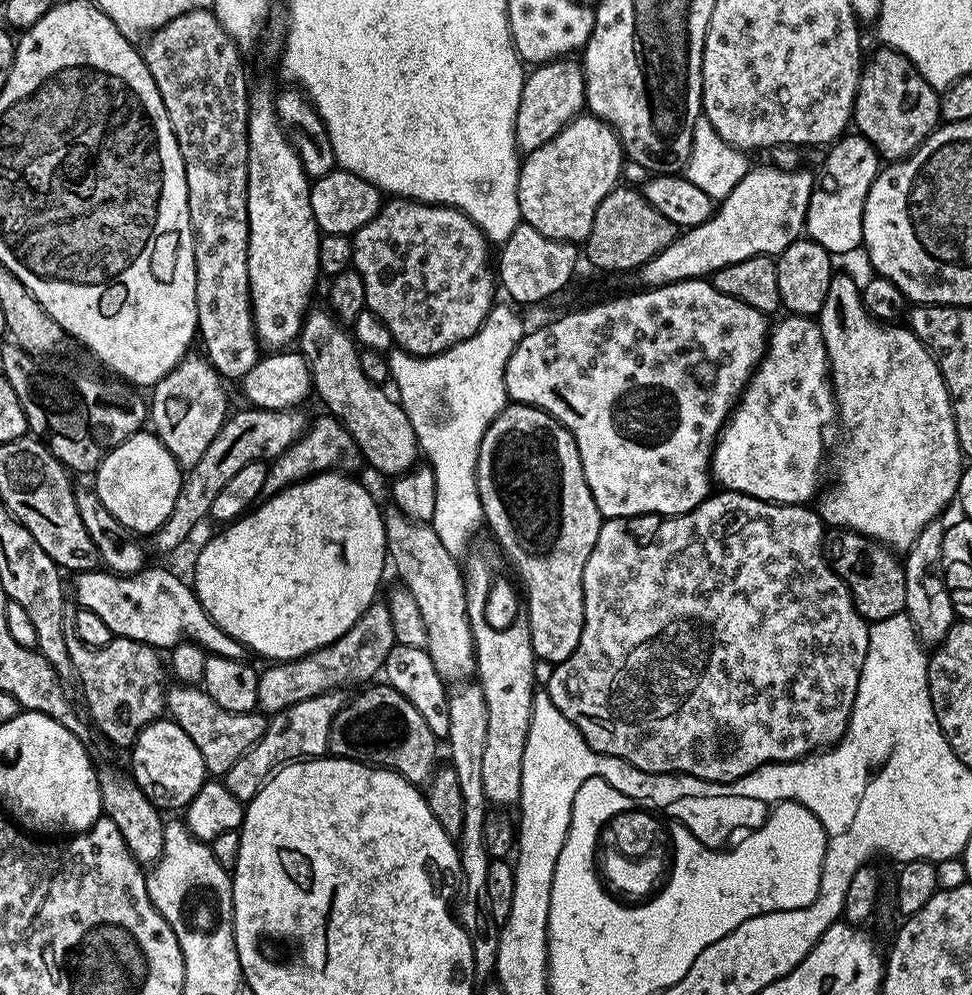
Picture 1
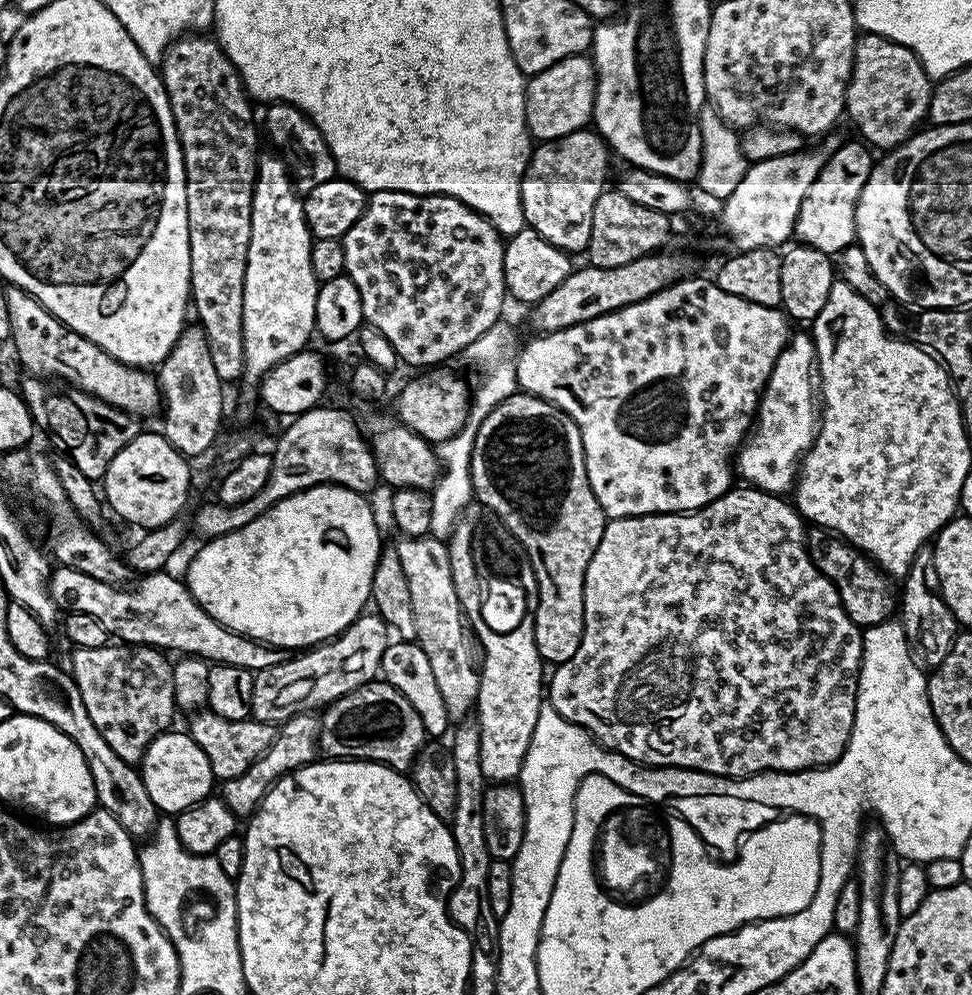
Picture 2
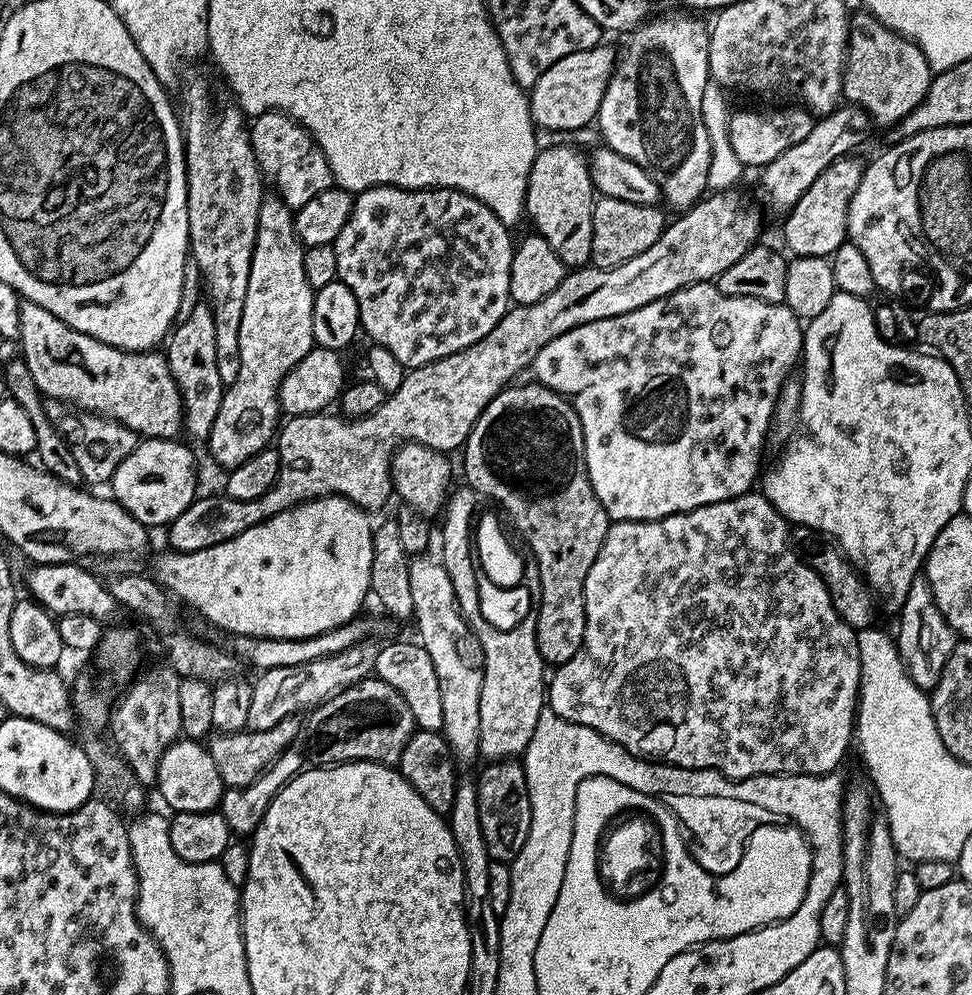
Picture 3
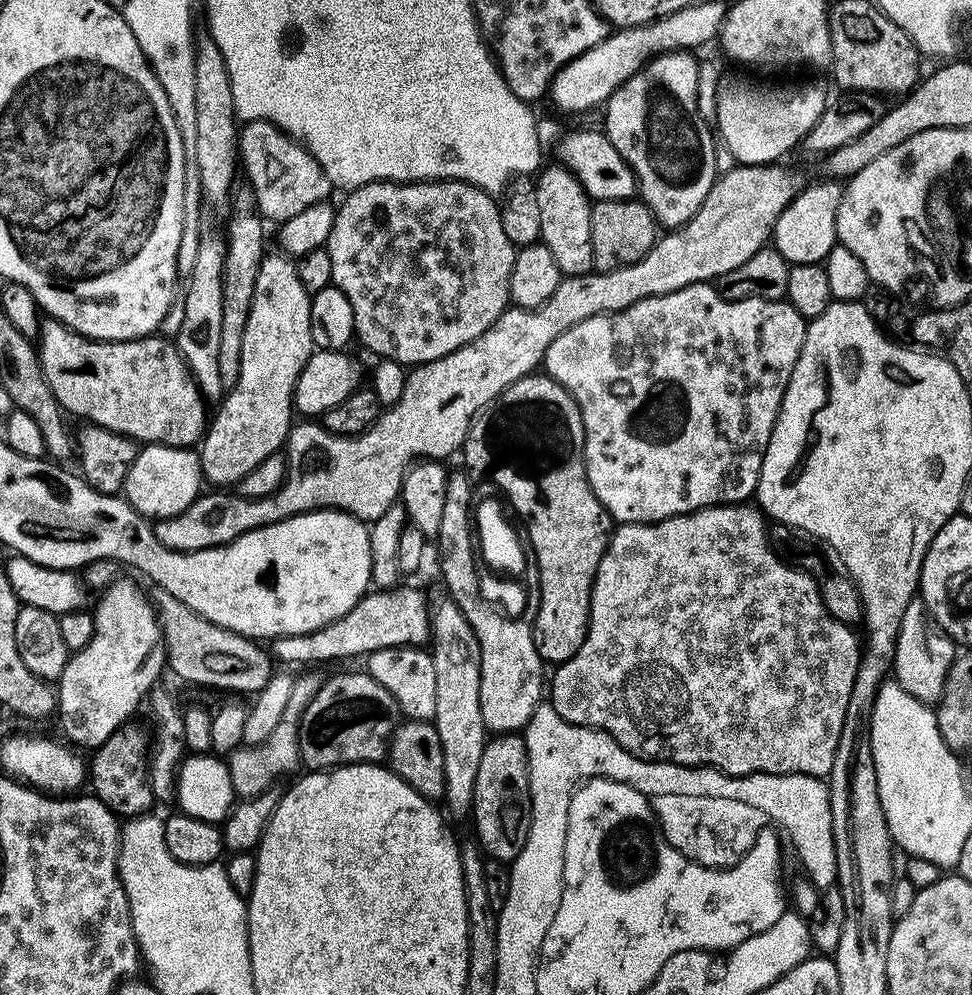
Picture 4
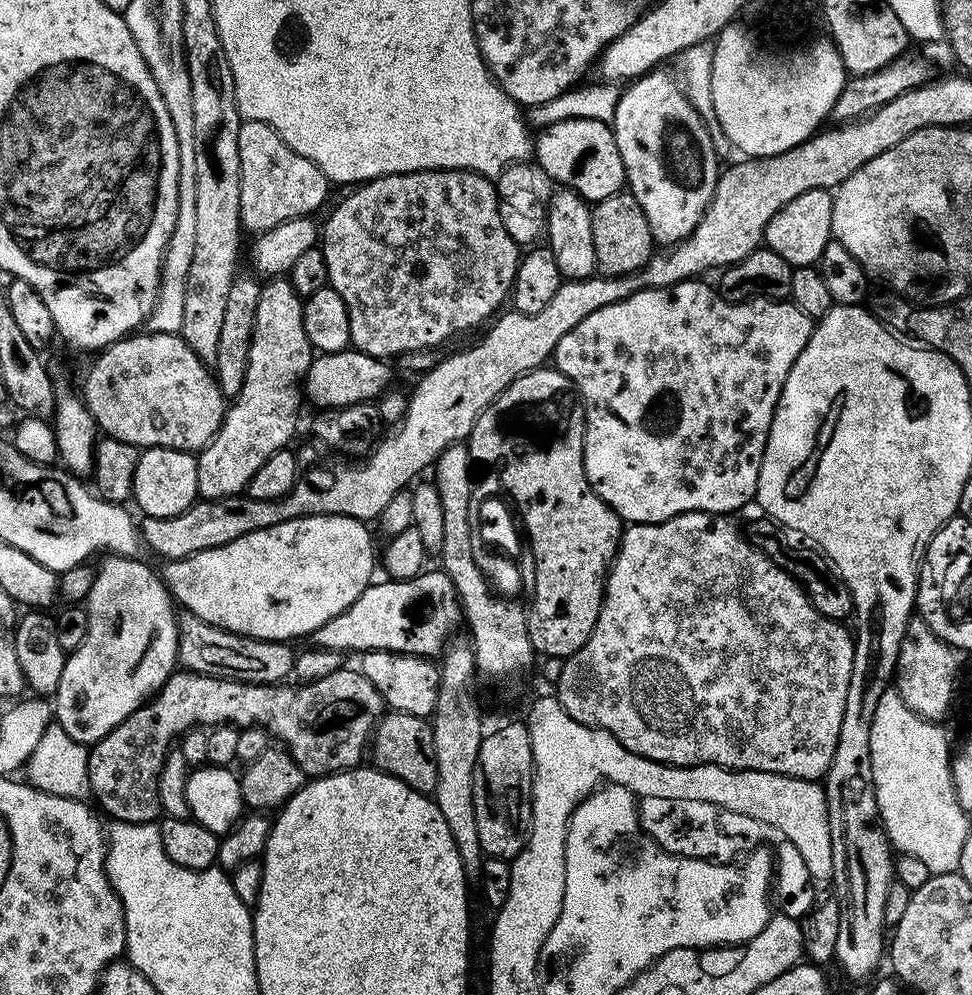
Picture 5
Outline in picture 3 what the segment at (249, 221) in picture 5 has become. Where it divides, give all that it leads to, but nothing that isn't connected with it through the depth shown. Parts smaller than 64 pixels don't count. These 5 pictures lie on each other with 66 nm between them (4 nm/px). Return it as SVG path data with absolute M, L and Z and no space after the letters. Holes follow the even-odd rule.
M263 112L251 121L248 133L261 177L270 185L271 191L272 188L276 191L273 193L287 208L299 210L317 194L322 194L322 190L333 187L326 154L322 154L311 134L297 120L290 118L287 112Z

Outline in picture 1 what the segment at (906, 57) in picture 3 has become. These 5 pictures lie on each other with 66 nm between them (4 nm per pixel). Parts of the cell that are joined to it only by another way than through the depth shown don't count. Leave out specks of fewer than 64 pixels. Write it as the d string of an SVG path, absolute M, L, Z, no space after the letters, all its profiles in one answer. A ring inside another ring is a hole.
M887 46L877 49L860 73L852 118L855 131L873 144L881 161L895 162L909 156L941 123L941 97L901 52Z

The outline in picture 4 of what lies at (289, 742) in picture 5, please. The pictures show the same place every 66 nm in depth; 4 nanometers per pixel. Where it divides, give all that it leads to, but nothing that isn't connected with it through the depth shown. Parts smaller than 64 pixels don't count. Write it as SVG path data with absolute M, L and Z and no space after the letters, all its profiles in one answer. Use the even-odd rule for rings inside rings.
M367 671L328 676L301 716L300 754L316 770L346 764L380 764L387 757L388 745L401 722L402 713L394 694ZM129 722L120 728L106 742L102 742L90 756L91 795L98 797L110 811L120 818L135 818L153 811L154 797L148 781L148 757L150 736Z

